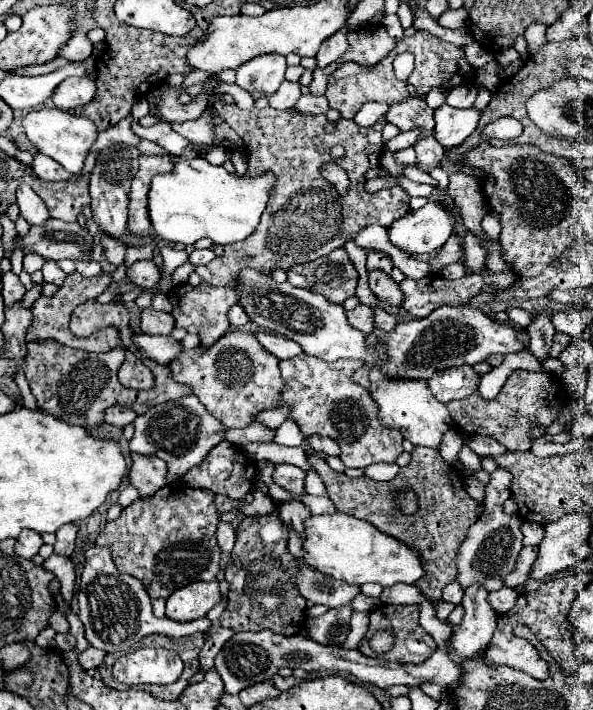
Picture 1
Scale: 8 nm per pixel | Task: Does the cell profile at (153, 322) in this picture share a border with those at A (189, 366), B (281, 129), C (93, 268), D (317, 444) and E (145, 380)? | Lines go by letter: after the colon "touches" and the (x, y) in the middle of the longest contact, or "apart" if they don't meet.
A: apart
B: touches (174, 318)
C: apart
D: apart
E: apart

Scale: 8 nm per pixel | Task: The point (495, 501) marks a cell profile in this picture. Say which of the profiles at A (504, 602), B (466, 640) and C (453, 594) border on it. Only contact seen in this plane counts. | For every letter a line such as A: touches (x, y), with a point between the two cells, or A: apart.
A: touches (497, 590)
B: touches (477, 585)
C: touches (459, 585)

